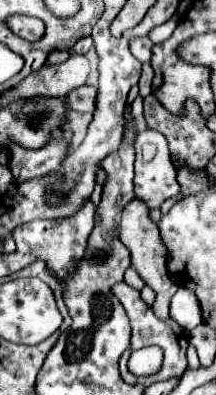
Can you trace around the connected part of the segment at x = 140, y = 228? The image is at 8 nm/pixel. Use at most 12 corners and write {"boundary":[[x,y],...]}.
{"boundary":[[141,199],[123,207],[119,239],[168,318],[179,289],[165,267],[159,229]]}

